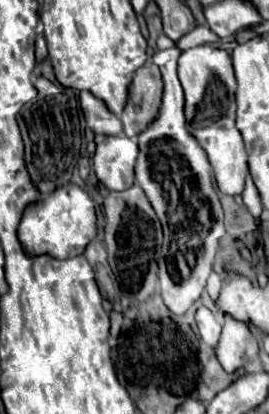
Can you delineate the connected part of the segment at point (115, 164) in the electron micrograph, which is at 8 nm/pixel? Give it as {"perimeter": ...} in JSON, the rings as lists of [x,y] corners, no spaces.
{"perimeter":[[[104,135],[96,141],[94,153],[94,173],[102,185],[110,191],[124,191],[134,185],[134,163],[138,157],[138,143],[136,139],[128,139],[126,135]]]}

